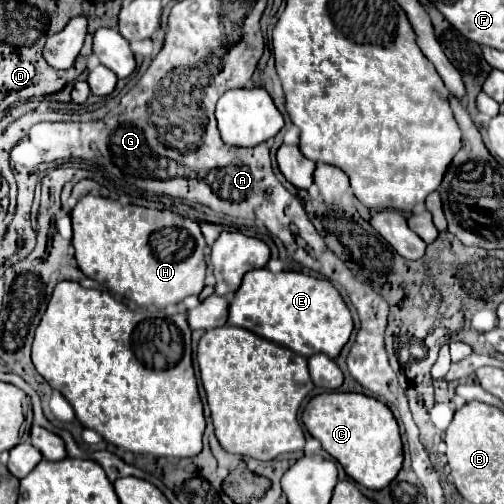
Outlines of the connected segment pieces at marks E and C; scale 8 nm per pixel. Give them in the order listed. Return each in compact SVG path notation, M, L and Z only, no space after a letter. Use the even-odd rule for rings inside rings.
M267 268L249 270L243 276L241 286L229 304L227 324L247 328L253 334L291 348L305 358L317 352L337 358L353 330L351 312L329 280L319 280L301 272L273 274Z
M325 392L309 400L301 414L301 420L309 434L321 442L323 450L365 488L381 490L389 486L389 482L401 470L403 444L399 426L393 412L383 402L355 392Z

